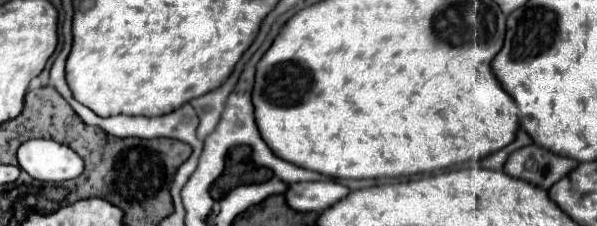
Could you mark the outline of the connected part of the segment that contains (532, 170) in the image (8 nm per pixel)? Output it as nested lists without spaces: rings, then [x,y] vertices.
[[[529,144],[509,156],[503,172],[547,190],[551,182],[557,182],[559,178],[563,178],[563,174],[567,174],[567,170],[573,170],[575,166],[577,162],[571,158],[563,158],[551,154],[549,150],[543,150],[541,146]]]

